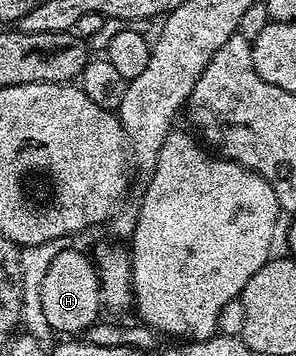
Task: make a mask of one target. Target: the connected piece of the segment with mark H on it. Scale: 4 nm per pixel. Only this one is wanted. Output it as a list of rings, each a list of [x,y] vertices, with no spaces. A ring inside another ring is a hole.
[[[71,247],[59,249],[41,285],[41,302],[45,318],[55,333],[75,337],[87,332],[100,318],[101,312],[99,275],[95,272],[92,256],[88,252],[86,255],[83,251],[74,251]]]

